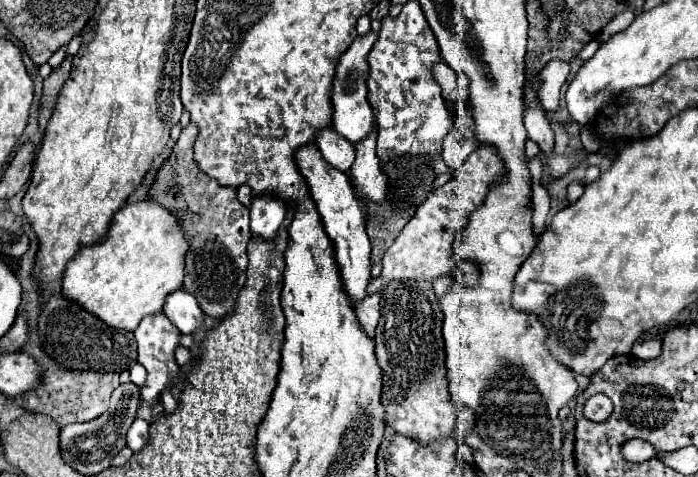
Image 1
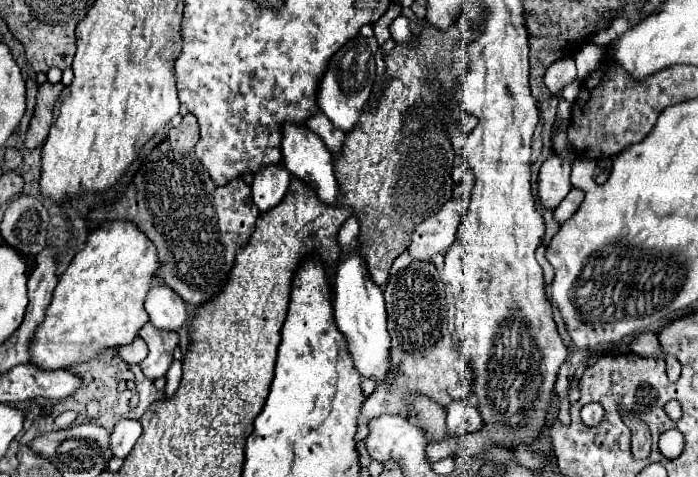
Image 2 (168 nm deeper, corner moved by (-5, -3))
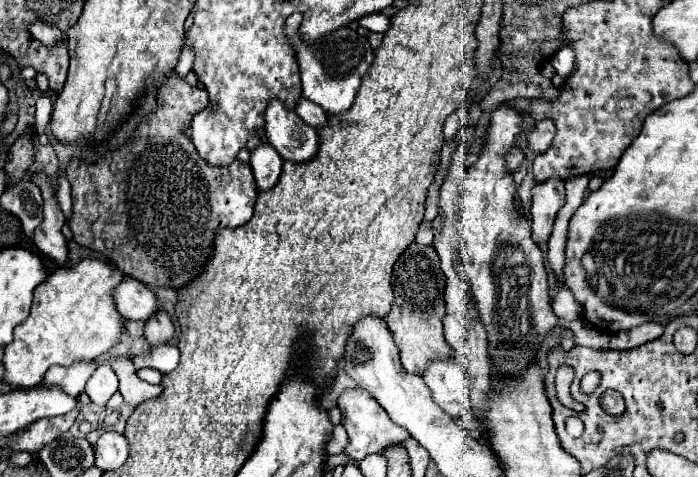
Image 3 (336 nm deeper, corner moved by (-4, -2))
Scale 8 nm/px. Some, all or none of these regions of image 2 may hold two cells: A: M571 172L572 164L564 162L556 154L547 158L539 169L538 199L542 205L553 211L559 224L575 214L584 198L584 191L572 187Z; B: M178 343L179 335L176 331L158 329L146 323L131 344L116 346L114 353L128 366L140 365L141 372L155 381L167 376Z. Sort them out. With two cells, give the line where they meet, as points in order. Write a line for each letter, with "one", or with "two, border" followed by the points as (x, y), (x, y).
A: two, border (572, 187), (562, 199), (552, 210)
B: two, border (138, 335), (147, 348), (147, 354), (140, 364)

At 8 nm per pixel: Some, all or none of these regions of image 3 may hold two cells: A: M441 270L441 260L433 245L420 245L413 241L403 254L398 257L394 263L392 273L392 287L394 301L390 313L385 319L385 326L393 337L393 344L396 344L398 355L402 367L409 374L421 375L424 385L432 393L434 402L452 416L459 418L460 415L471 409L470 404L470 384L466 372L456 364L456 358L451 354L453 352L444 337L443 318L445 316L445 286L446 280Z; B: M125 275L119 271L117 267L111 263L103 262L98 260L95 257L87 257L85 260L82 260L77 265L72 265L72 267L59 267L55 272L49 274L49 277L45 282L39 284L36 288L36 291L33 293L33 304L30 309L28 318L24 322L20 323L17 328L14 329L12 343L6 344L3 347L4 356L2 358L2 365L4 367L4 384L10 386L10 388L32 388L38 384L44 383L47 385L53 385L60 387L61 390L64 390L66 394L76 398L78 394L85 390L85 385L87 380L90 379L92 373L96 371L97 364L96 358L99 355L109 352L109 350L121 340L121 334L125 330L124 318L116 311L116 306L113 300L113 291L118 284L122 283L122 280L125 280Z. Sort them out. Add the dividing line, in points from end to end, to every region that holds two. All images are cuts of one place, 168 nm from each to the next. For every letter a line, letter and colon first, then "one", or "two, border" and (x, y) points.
A: two, border (451, 354), (446, 357), (432, 359), (421, 374)
B: two, border (94, 361), (77, 361), (69, 366), (54, 364), (45, 372), (43, 382)

